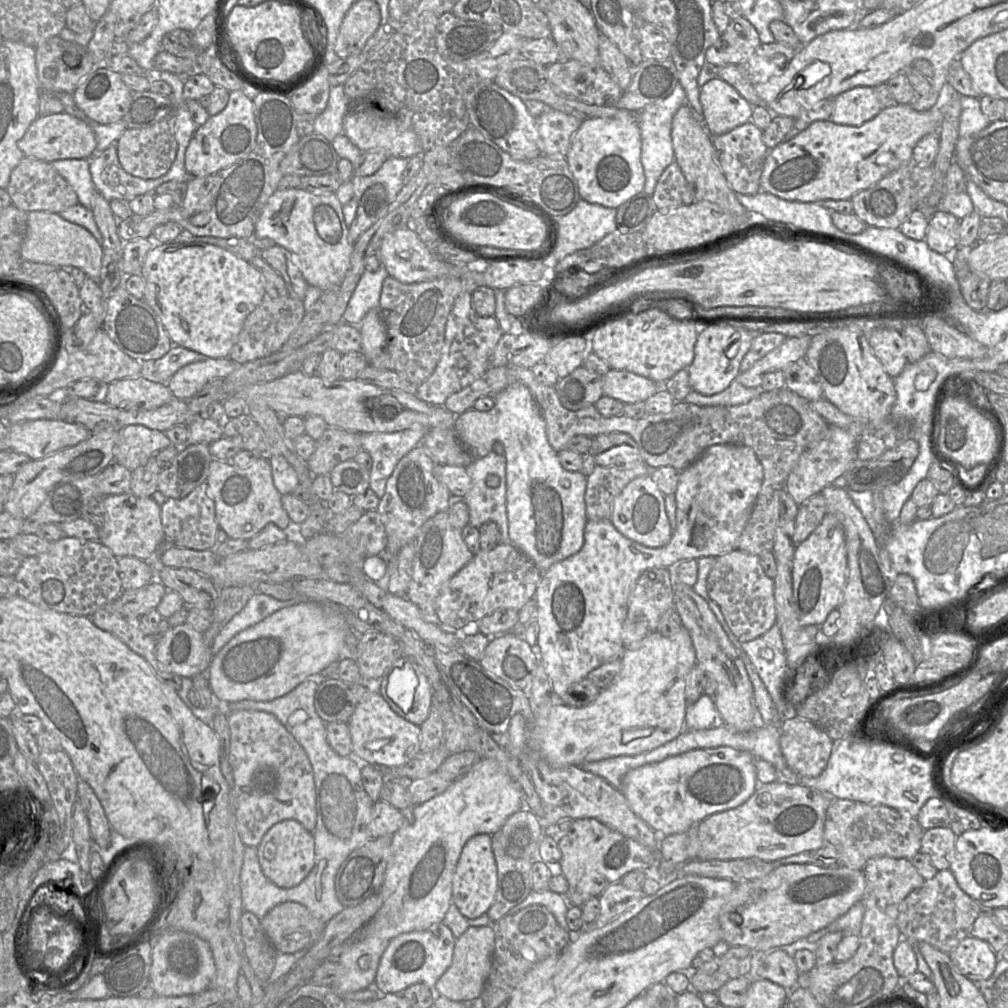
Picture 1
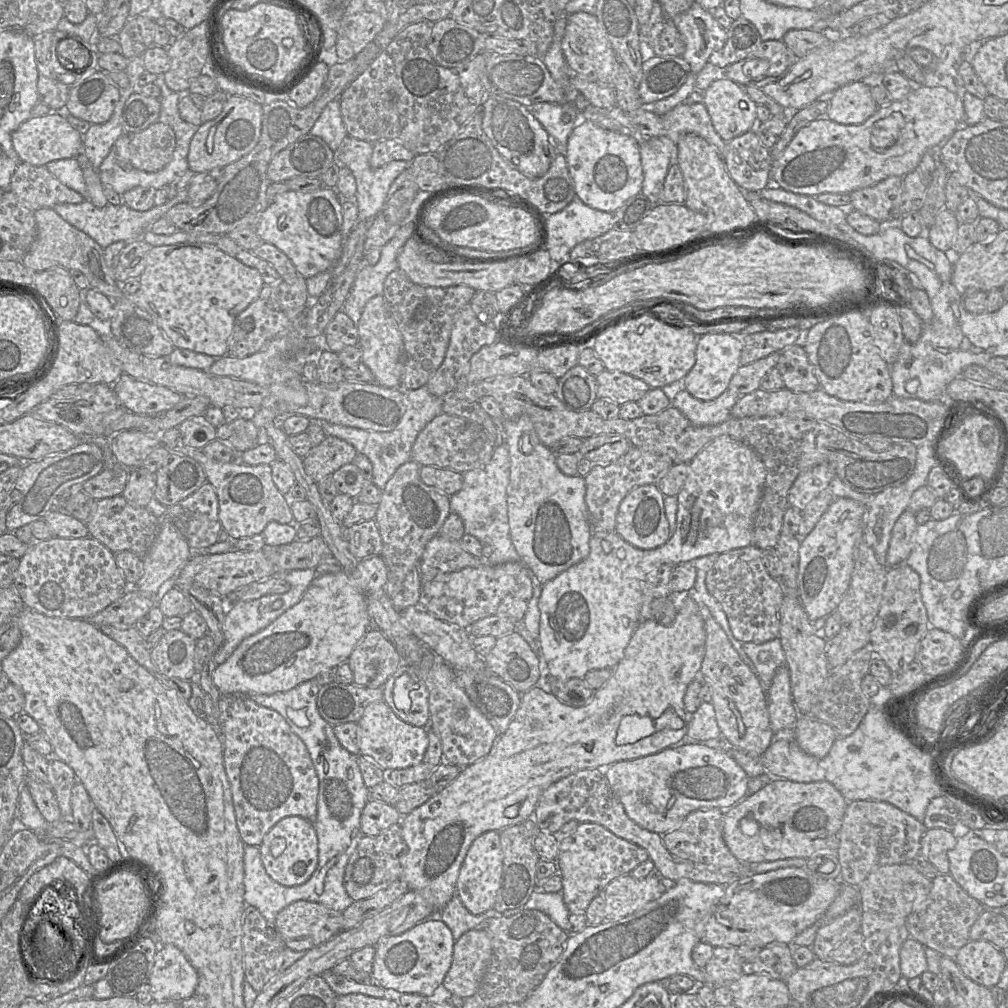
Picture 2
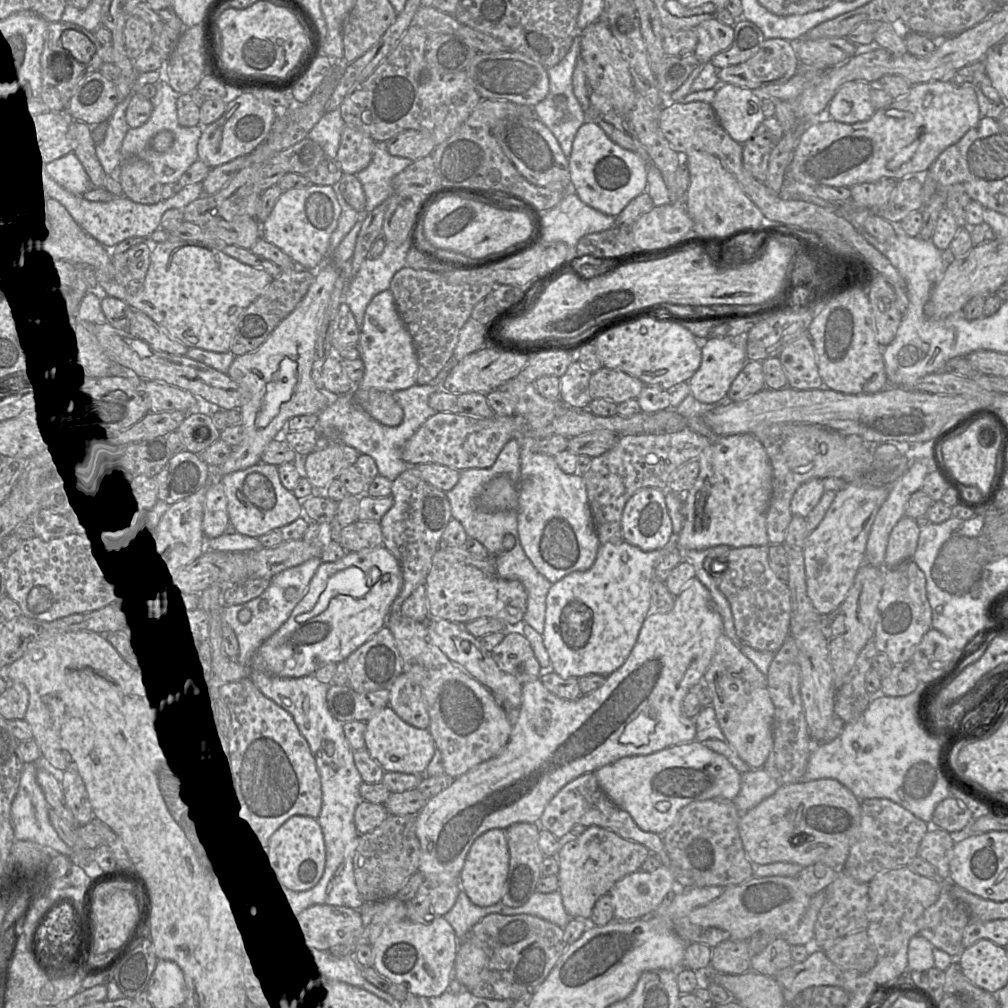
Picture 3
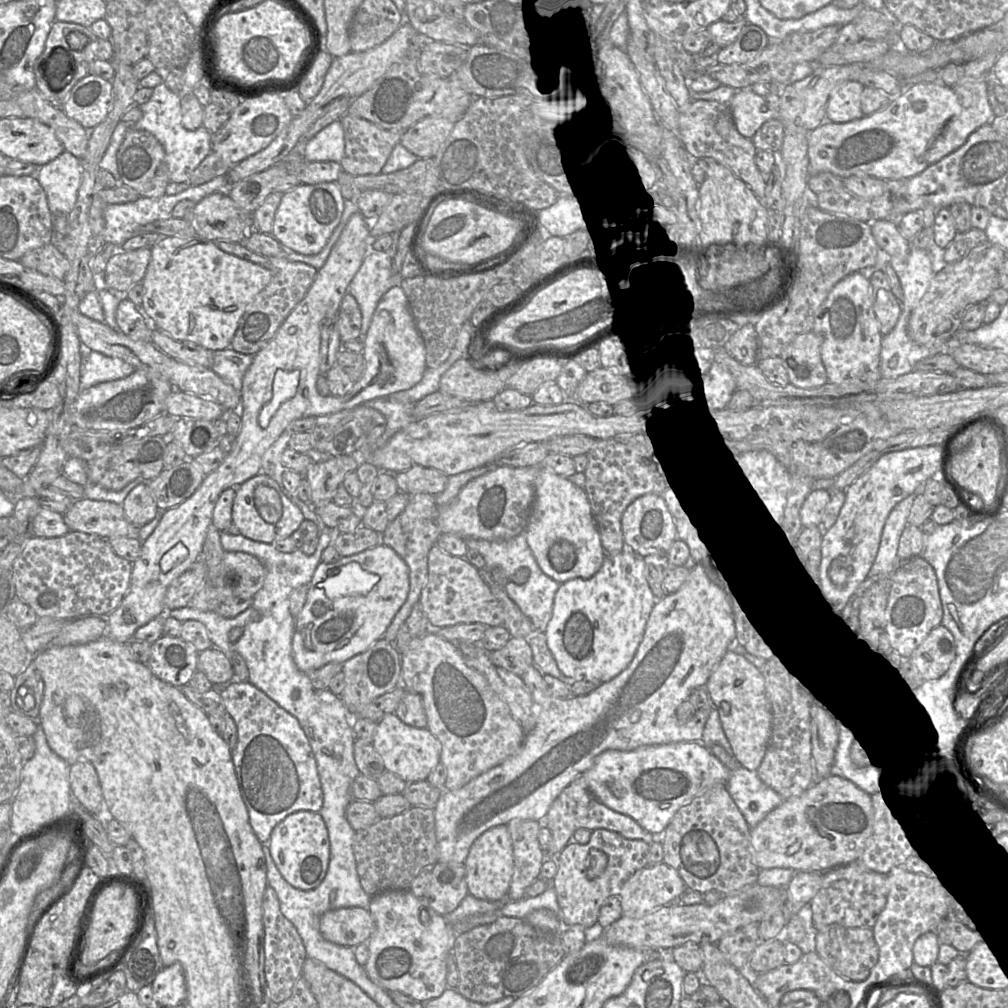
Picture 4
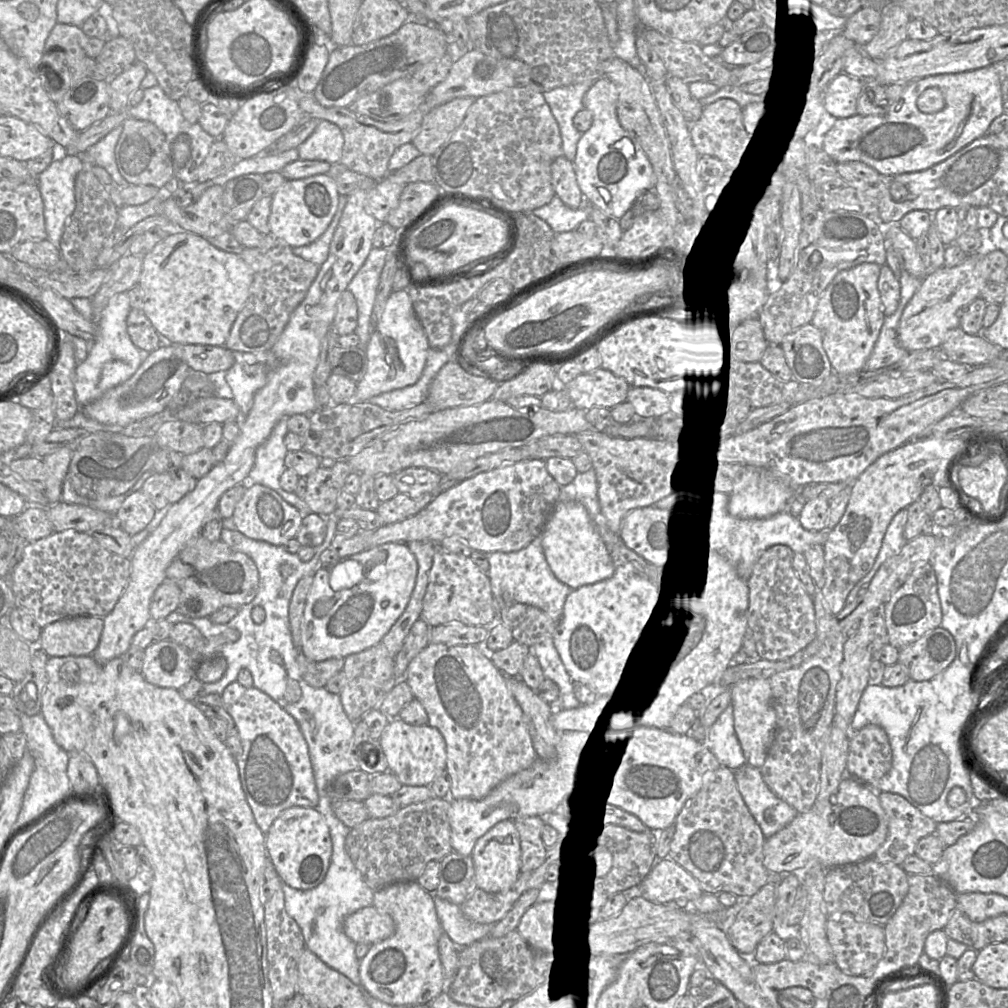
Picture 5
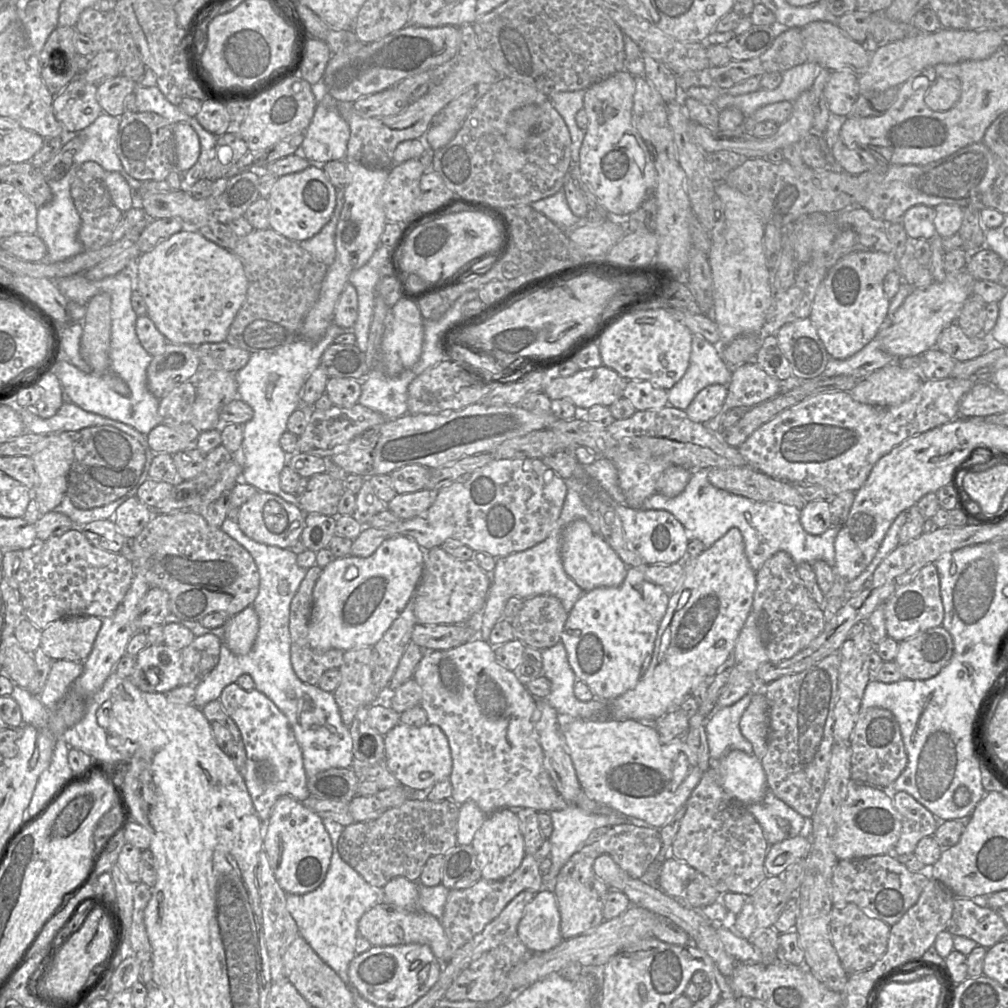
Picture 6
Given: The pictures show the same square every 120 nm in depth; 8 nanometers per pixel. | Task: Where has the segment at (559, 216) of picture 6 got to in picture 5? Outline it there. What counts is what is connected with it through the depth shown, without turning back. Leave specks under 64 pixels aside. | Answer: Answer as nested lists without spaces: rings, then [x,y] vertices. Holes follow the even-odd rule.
[[[554,195],[552,200],[532,211],[532,214],[544,220],[555,234],[569,232],[583,221],[589,219],[589,203],[577,209],[566,206],[559,197]]]

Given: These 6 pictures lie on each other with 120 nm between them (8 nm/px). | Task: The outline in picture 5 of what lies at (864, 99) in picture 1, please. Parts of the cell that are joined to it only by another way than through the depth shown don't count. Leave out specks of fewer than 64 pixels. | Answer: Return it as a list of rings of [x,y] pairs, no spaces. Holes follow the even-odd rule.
[[[845,73],[837,74],[828,84],[823,96],[823,113],[835,119],[856,115],[862,82]]]

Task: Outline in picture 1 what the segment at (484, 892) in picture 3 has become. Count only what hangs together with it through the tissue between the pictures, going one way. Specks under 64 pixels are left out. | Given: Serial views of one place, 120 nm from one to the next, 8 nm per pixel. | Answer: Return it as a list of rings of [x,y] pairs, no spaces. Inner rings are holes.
[[[478,834],[464,845],[452,880],[452,903],[468,919],[477,919],[492,906],[498,888],[497,865],[492,851],[492,837]]]

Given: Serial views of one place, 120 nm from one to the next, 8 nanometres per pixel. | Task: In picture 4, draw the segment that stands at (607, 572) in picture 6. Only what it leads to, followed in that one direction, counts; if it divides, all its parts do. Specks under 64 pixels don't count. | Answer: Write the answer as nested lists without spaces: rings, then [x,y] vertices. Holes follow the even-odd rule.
[[[540,466],[526,532],[527,543],[539,567],[559,584],[574,578],[591,578],[599,571],[607,555],[586,490],[548,467]]]

